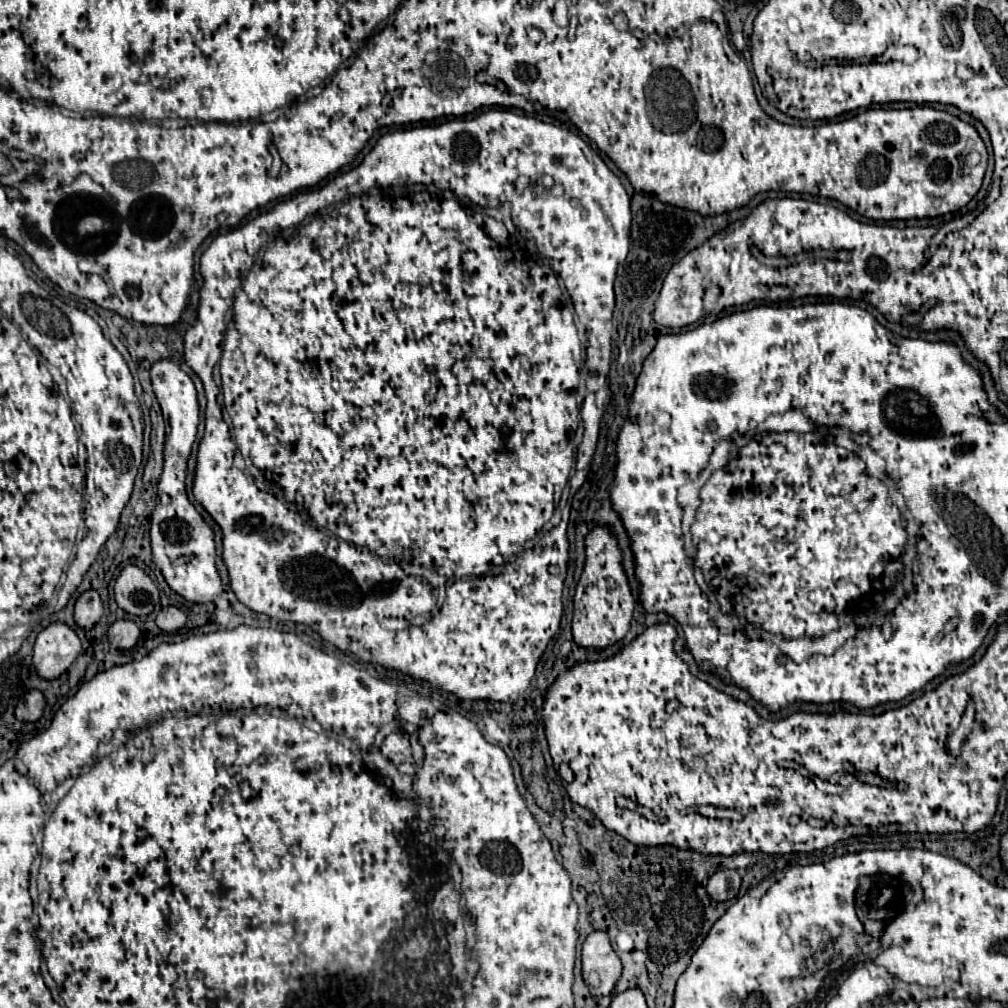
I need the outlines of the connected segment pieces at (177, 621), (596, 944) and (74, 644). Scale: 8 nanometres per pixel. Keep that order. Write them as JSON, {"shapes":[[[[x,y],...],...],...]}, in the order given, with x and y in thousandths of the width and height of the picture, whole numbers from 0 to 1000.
{"shapes":[[[[167,601],[167,603],[161,603],[155,611],[155,621],[163,627],[173,627],[173,625],[179,625],[181,621],[185,619],[185,609],[175,603],[175,601]]],[[[587,925],[577,938],[577,968],[585,976],[587,968],[595,970],[595,978],[585,978],[589,988],[607,986],[611,974],[617,968],[617,954],[609,944],[601,925]]],[[[52,617],[44,623],[34,639],[36,667],[46,673],[58,673],[81,647],[77,629],[65,617]]]]}

